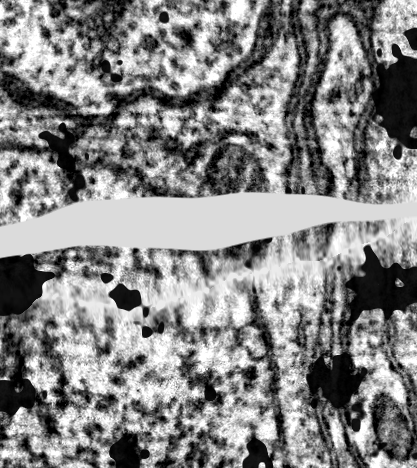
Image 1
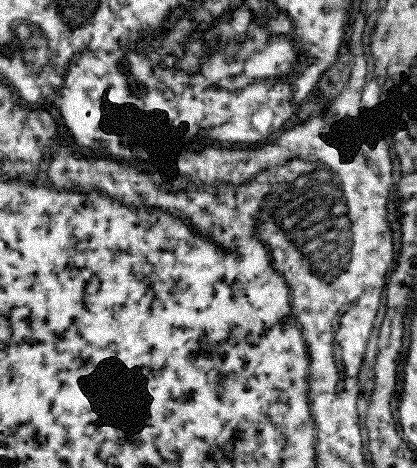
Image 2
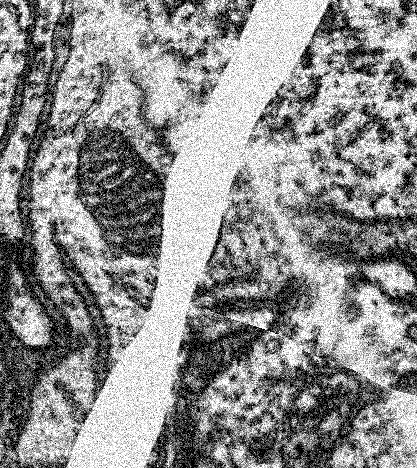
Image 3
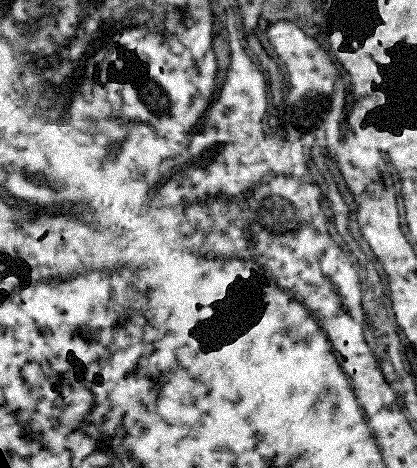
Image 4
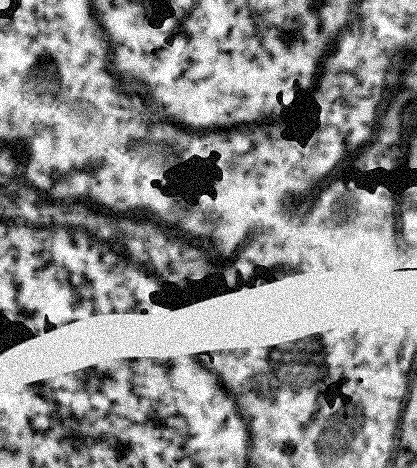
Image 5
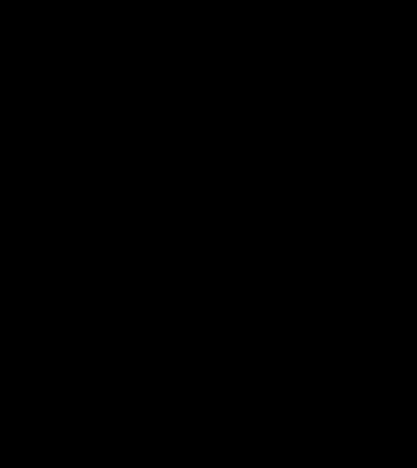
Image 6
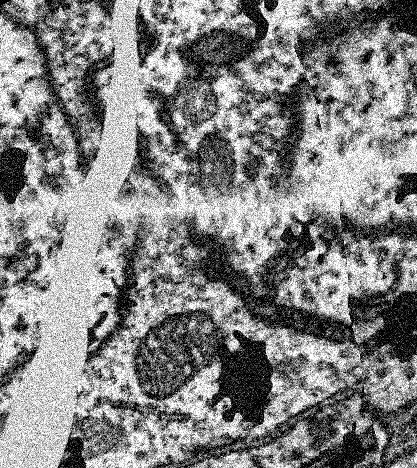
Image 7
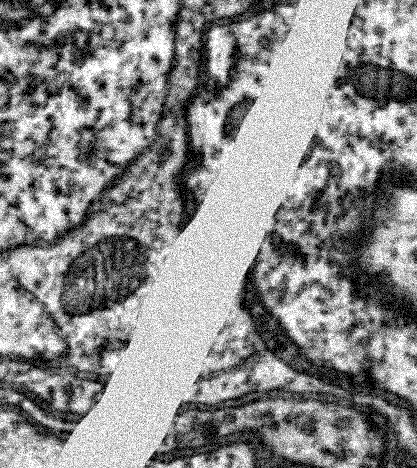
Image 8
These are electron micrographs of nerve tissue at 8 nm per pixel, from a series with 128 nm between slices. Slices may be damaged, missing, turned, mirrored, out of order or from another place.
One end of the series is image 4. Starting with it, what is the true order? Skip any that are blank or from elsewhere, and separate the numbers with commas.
4, 1, 2, 3, 8, 7, 5

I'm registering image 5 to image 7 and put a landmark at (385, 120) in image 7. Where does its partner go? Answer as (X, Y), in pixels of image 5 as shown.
(219, 1)

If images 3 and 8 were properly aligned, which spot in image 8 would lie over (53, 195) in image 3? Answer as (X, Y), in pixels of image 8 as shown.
(103, 339)

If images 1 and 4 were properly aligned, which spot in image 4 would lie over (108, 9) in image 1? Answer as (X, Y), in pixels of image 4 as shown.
(78, 103)

